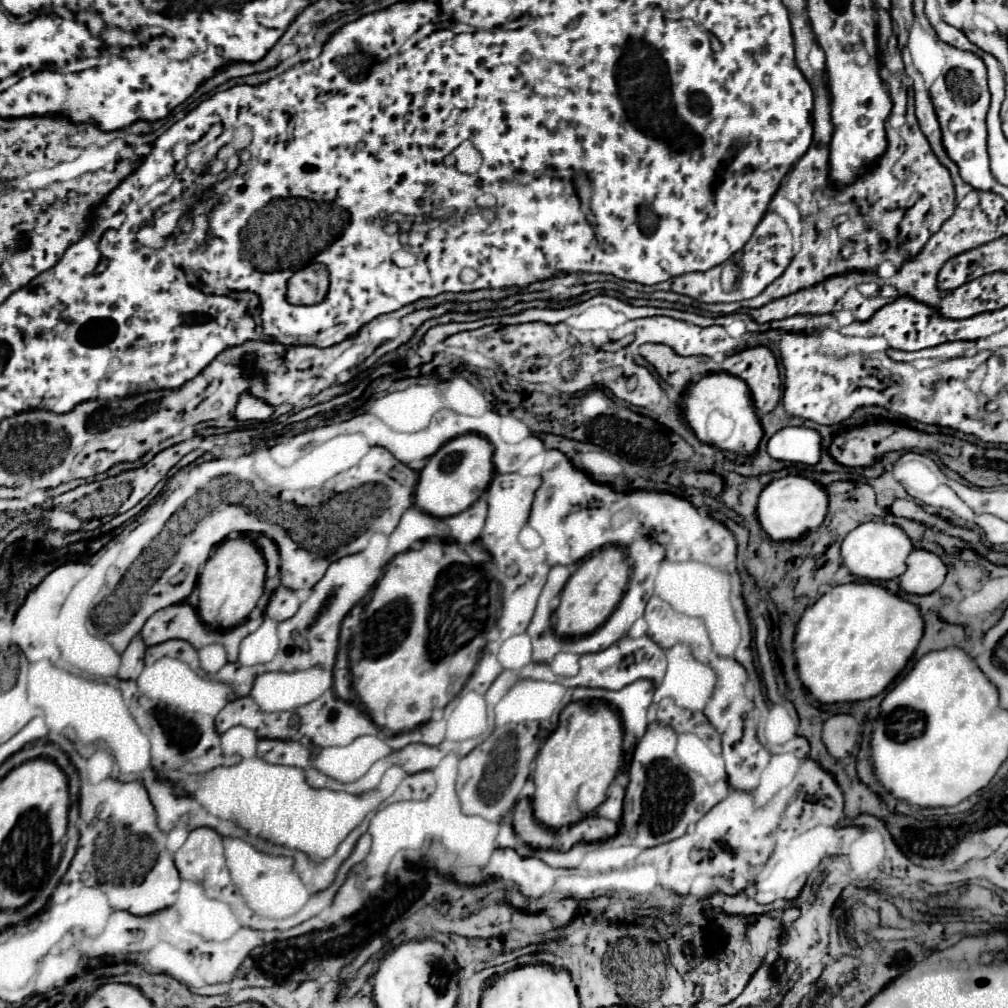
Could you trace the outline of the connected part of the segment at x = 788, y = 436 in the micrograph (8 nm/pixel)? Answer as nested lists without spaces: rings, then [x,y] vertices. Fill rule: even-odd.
[[[782,428],[768,444],[766,452],[776,460],[816,464],[820,460],[820,434],[810,428]]]

